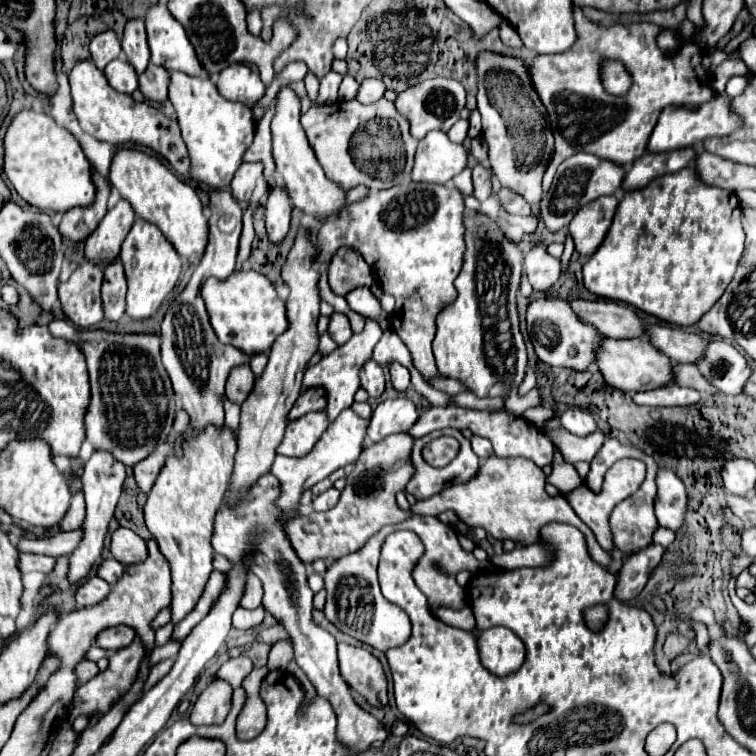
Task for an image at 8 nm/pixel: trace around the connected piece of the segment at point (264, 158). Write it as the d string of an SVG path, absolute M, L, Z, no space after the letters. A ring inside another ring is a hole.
M273 105L259 121L259 131L255 133L251 147L243 155L243 161L261 161L265 165L265 175L271 175L275 171L275 163L271 155L271 131L269 131L271 117L273 117Z

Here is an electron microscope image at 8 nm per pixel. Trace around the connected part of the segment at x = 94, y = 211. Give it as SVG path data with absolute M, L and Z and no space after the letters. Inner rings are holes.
M93 171L93 181L97 185L97 199L91 207L85 209L71 209L63 215L61 223L59 223L59 231L63 241L67 243L81 243L89 237L89 233L93 233L97 229L97 223L101 223L101 219L107 213L107 197L109 197L109 185L99 177L97 171Z

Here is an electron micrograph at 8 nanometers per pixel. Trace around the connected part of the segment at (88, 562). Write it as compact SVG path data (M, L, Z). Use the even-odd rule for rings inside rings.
M95 451L91 455L91 459L85 463L81 481L83 481L83 493L85 493L85 503L87 503L87 517L81 525L83 529L83 539L77 547L77 551L73 551L71 555L71 565L69 565L69 583L77 583L83 577L87 577L87 573L91 571L93 563L97 563L101 559L103 553L103 539L107 533L107 525L113 517L117 499L121 495L121 485L125 479L125 465L115 461L109 453L105 451Z

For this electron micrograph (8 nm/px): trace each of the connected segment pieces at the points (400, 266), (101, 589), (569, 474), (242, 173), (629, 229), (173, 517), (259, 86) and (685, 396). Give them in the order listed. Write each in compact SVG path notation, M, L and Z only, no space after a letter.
M403 181L387 191L371 193L367 199L359 203L347 205L341 215L333 221L329 221L325 227L319 229L319 259L329 263L333 257L333 251L339 247L351 247L357 249L369 267L377 273L383 293L389 293L395 297L395 313L391 317L393 331L401 337L401 341L409 347L413 365L419 369L419 373L425 379L431 379L439 375L431 351L433 335L437 331L435 319L437 315L449 307L457 299L457 291L453 287L455 277L459 275L463 267L463 253L465 253L465 225L463 225L463 193L451 185L435 185L435 183L411 183Z
M91 577L91 579L87 579L85 583L81 583L81 585L77 587L77 591L75 591L75 601L77 601L77 605L81 605L81 607L97 605L97 603L101 603L101 601L109 595L109 591L111 591L111 585L109 585L109 583L105 583L105 581L99 579L99 577Z
M555 451L555 459L553 459L553 473L547 477L547 481L551 485L555 485L561 495L567 495L573 487L581 485L581 479L579 479L575 467L571 463L565 463L557 451Z
M243 163L243 165L237 169L237 173L235 173L233 181L231 181L231 193L233 193L233 197L235 197L239 203L249 201L253 189L255 189L255 183L257 183L257 179L259 179L261 175L263 175L261 163Z
M685 167L677 173L653 179L643 189L623 193L607 237L583 263L583 283L593 295L621 301L667 323L689 327L697 323L701 315L705 315L723 295L735 275L743 243L745 233L741 227L741 205L737 195L721 187L707 185L697 175L695 167Z
M177 411L173 431L175 435L187 435L187 439L183 441L183 457L177 459L173 453L167 457L157 483L147 495L145 525L171 565L171 623L177 625L185 619L185 615L189 615L189 611L193 611L213 571L213 517L225 501L229 475L233 471L233 457L237 451L237 439L227 427L207 427L205 433L193 435L189 431L189 415L185 411Z
M247 65L225 67L217 77L217 89L229 101L245 103L251 109L265 95L265 85L259 73L251 71Z
M669 383L659 389L641 391L633 395L633 401L637 405L649 405L649 407L675 407L675 405L693 405L699 401L699 393L687 387L677 387L675 383Z

